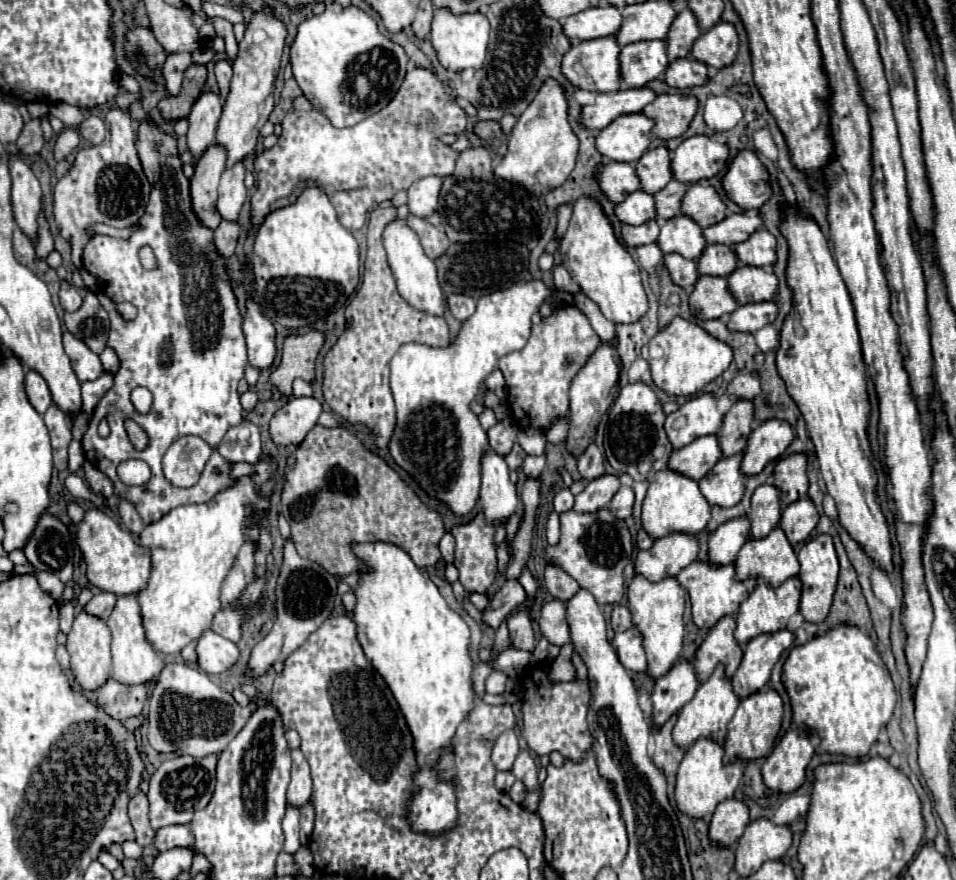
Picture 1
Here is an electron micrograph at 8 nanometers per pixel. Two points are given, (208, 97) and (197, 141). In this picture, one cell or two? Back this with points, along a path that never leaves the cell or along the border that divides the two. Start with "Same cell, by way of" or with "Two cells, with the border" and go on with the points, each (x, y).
Same cell, by way of (194, 130)

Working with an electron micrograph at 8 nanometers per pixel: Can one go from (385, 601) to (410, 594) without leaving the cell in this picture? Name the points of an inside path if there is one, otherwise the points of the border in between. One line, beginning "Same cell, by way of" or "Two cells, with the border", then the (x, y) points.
Same cell, by way of (398, 601)

